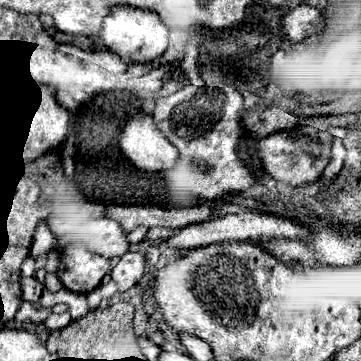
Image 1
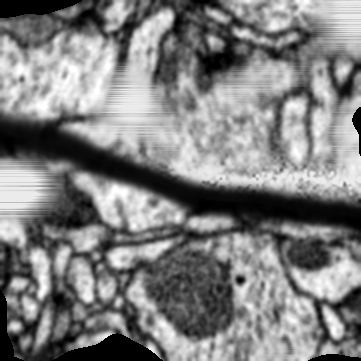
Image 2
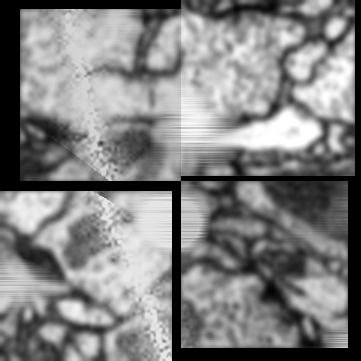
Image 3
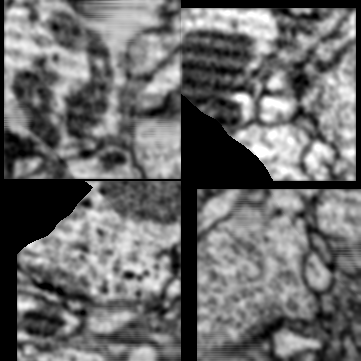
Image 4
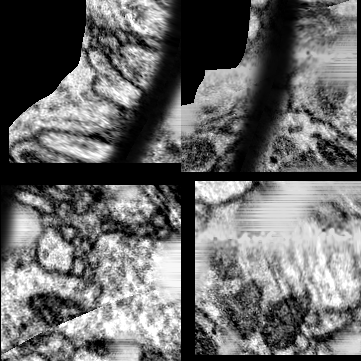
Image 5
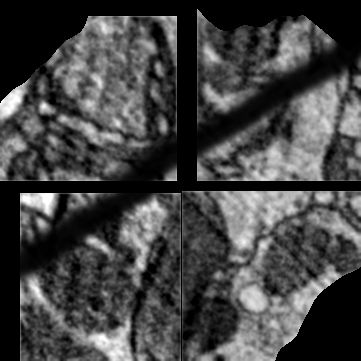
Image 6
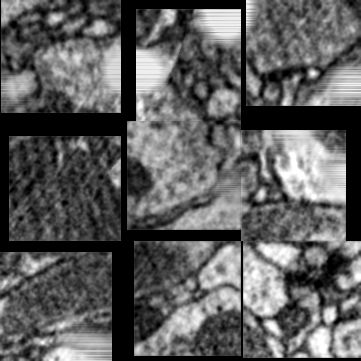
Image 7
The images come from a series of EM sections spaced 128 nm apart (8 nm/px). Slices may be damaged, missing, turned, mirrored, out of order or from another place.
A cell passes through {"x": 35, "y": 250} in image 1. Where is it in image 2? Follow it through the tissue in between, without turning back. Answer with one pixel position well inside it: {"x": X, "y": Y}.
{"x": 10, "y": 232}

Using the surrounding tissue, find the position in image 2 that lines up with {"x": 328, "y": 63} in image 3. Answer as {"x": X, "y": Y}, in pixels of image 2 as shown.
{"x": 330, "y": 133}

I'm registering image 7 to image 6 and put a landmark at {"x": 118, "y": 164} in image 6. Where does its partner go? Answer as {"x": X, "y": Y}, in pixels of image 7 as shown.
{"x": 221, "y": 94}

